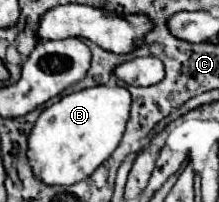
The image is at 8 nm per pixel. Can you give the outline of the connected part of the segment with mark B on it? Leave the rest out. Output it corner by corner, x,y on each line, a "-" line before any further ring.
93,86
63,96
45,108
31,134
27,160
35,178
47,186
67,186
89,178
119,146
129,118
131,94
123,86

